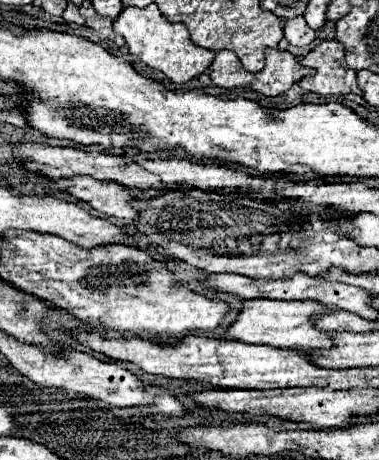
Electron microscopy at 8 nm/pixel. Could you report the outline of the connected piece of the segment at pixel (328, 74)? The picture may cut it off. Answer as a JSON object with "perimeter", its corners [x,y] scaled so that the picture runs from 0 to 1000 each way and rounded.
{"perimeter":[[[855,87],[807,122],[786,126],[797,143],[831,150],[834,165],[807,165],[786,183],[828,204],[955,204],[939,183],[939,157],[916,146],[908,100],[892,87]]]}

